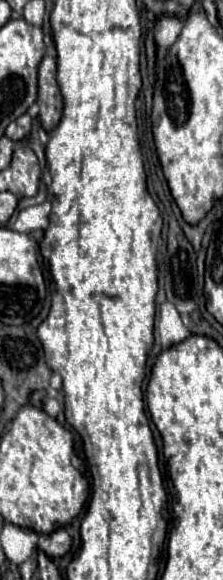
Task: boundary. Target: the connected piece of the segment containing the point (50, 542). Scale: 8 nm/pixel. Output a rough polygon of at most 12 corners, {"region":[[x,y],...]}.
{"region":[[66,529],[40,535],[38,549],[50,559],[60,559],[70,551]]}

